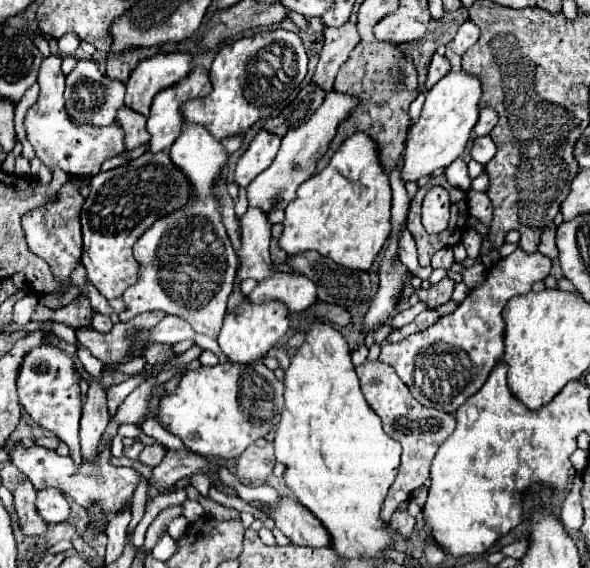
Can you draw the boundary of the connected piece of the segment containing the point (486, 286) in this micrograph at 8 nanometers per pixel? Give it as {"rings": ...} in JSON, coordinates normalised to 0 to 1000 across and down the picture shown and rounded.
{"rings":[[[876,437],[869,447],[849,454],[836,472],[829,472],[825,493],[812,507],[802,507],[771,549],[747,556],[734,574],[697,588],[680,602],[649,599],[642,606],[642,634],[673,655],[707,708],[724,718],[771,729],[771,722],[822,676],[839,641],[849,637],[856,588],[849,549],[856,535],[869,521],[897,518],[907,496],[931,486],[931,475],[934,458],[927,451],[914,444],[886,447],[886,440]]]}

